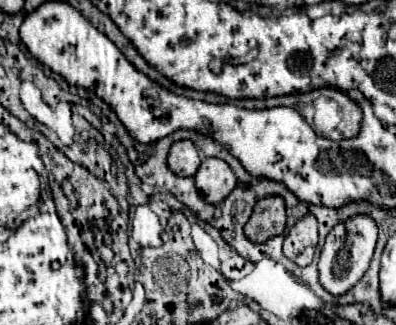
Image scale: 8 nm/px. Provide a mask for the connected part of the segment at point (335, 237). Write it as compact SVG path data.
M360 213L344 223L338 223L332 227L332 231L326 237L320 261L318 261L318 271L320 271L320 283L324 289L332 295L342 295L346 293L368 269L370 259L374 255L374 245L378 239L378 223L368 215Z

